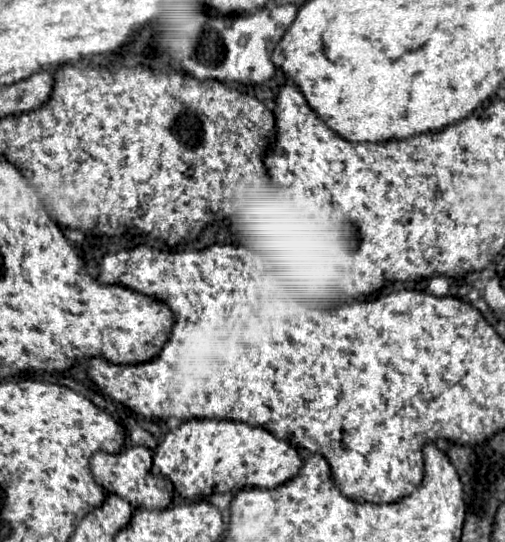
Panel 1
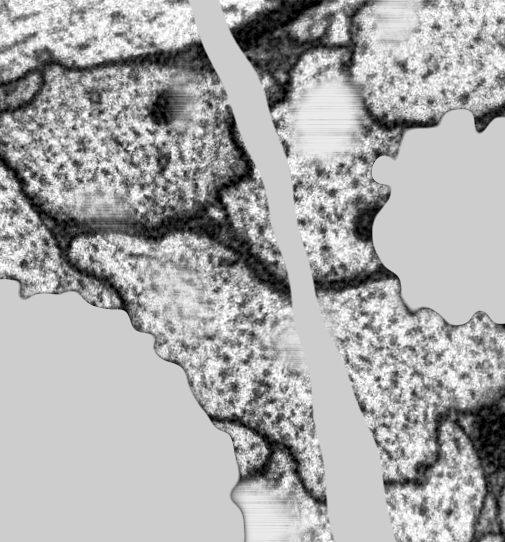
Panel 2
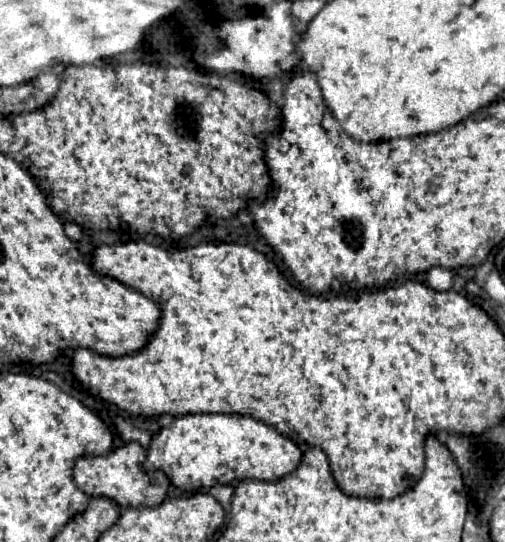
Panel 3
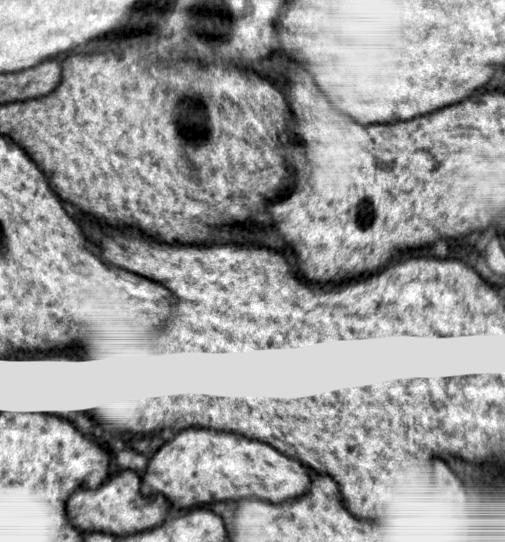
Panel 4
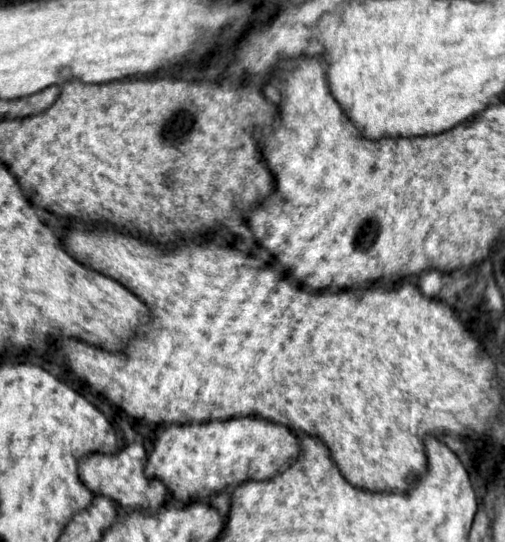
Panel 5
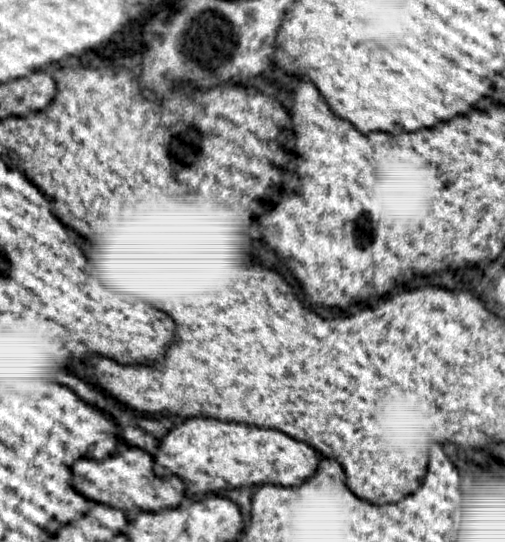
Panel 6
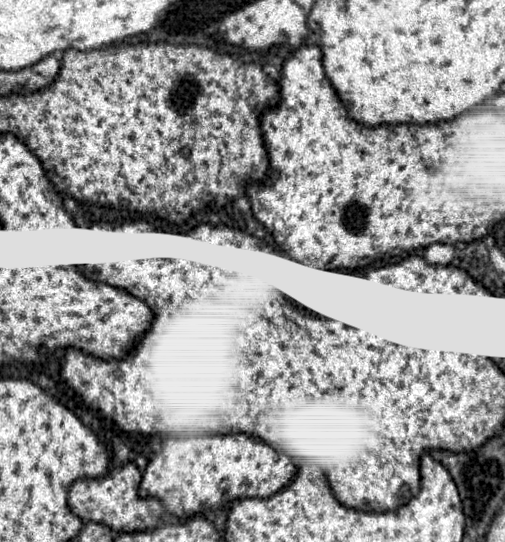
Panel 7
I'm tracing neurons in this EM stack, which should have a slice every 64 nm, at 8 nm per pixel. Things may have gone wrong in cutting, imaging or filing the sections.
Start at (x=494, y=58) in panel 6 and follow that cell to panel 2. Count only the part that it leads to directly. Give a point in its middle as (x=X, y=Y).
(x=445, y=53)

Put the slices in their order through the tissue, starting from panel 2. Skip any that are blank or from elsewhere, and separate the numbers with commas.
2, 5, 7, 3, 1, 4, 6

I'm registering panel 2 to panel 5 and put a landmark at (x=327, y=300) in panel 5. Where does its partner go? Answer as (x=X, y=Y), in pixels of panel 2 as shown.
(x=335, y=297)

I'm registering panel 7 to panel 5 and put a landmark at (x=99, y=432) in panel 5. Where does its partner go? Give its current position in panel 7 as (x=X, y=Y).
(x=88, y=453)

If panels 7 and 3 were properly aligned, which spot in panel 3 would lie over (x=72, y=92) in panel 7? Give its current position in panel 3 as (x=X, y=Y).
(x=70, y=109)

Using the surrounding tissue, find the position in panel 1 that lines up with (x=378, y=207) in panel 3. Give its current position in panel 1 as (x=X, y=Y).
(x=377, y=207)

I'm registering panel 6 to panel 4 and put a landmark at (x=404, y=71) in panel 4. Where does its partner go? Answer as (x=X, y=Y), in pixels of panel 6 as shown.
(x=406, y=80)

